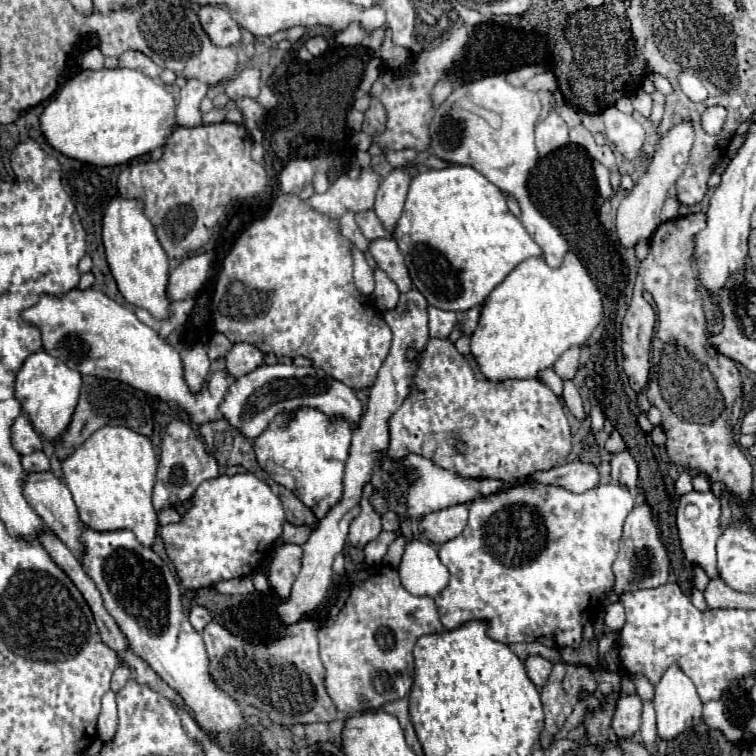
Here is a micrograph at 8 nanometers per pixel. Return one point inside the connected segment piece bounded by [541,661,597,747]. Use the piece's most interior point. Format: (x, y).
(559, 696)

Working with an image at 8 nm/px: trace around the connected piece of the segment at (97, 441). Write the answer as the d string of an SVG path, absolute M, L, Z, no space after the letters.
M105 425L105 427L97 429L79 449L75 449L75 453L71 457L67 457L63 461L63 479L73 495L81 521L95 531L129 529L137 535L139 543L145 547L151 547L155 543L157 527L159 527L157 513L151 503L155 471L157 471L157 457L155 457L151 441L127 427L113 427L113 425Z

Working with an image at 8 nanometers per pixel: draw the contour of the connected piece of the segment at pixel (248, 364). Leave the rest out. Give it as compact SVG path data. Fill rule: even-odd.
M235 343L233 349L225 357L225 365L227 365L229 375L241 377L241 375L247 375L249 371L257 369L259 365L263 365L263 357L265 357L265 353L261 349L257 349L255 345Z

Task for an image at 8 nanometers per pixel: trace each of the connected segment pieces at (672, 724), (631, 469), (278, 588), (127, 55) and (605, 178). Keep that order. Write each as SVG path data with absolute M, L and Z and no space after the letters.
M669 667L659 685L655 687L655 713L657 713L657 737L663 741L675 739L681 731L687 731L701 719L701 699L693 681L679 669Z
M623 451L619 455L613 455L611 459L611 477L619 481L621 485L633 489L637 485L637 463L629 455L629 451Z
M281 545L269 567L269 583L279 597L289 597L291 587L299 575L303 549L299 545Z
M129 49L129 51L125 51L125 53L119 55L119 67L137 69L137 71L141 71L143 75L149 75L151 79L157 79L157 77L161 75L161 71L163 71L163 69L161 69L159 65L155 65L145 53L133 51L133 49Z
M593 163L593 169L595 169L595 177L597 177L597 189L599 189L599 195L603 199L611 199L613 197L613 189L611 189L611 183L609 183L609 171L601 165L601 163Z

